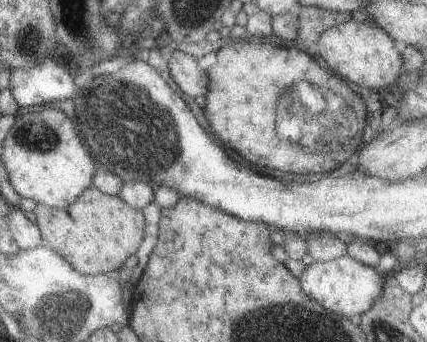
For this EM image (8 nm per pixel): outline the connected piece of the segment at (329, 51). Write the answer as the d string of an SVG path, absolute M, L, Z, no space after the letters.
M349 20L329 27L321 33L313 50L321 55L325 63L341 78L375 91L389 88L398 80L399 73L402 72L400 46L372 21Z

